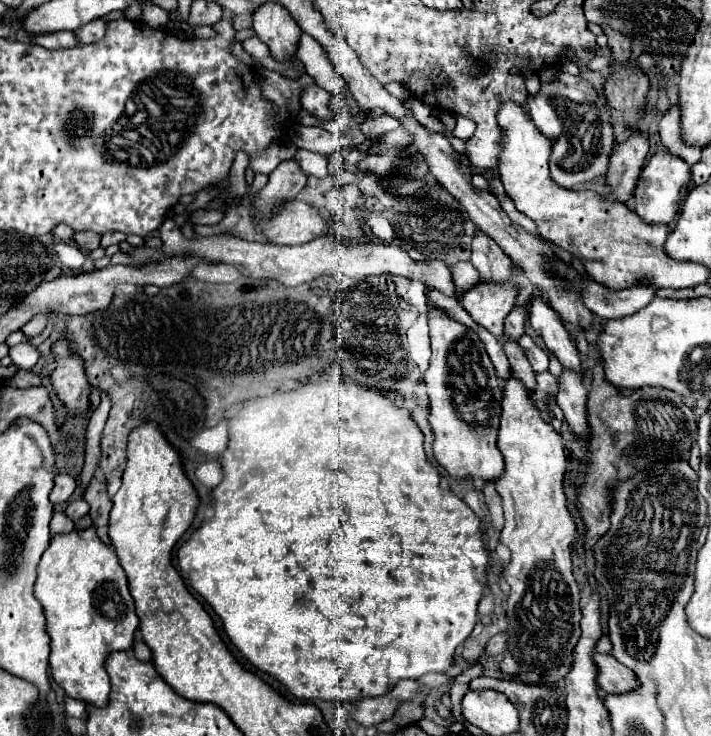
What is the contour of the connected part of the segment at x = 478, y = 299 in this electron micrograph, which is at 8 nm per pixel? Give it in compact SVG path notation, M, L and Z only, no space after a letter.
M479 283L461 297L461 305L477 325L485 327L495 337L501 337L503 321L513 309L515 295L517 289L513 283Z

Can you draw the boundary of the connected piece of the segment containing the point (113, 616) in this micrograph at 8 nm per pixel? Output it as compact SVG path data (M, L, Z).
M93 525L85 531L55 535L37 565L35 597L41 601L47 617L47 633L51 637L49 667L53 679L69 697L85 701L89 705L93 703L95 707L105 707L109 703L109 689L111 689L105 661L115 651L129 651L133 647L135 631L139 627L127 577L117 561L113 547L101 543Z

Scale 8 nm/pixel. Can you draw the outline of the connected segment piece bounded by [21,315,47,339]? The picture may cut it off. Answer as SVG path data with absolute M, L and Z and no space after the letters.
M37 315L37 317L31 319L31 321L29 321L21 331L25 333L27 339L31 339L31 337L39 335L39 333L45 329L45 325L47 325L47 315Z

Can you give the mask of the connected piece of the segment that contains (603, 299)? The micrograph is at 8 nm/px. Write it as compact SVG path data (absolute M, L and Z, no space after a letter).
M557 261L555 265L557 265L561 279L565 279L571 285L581 289L585 307L603 319L621 319L621 317L627 317L627 315L639 311L655 297L655 293L659 289L657 285L649 285L649 283L641 281L639 285L633 285L629 289L611 291L611 289L595 283L593 279L581 277L575 269L569 269L563 261Z

